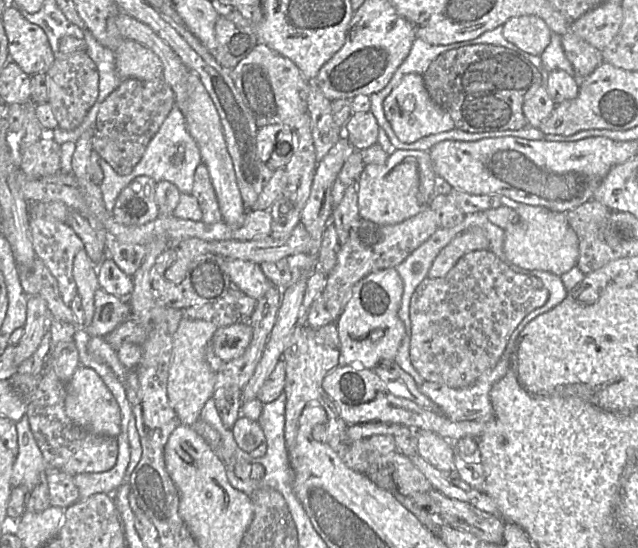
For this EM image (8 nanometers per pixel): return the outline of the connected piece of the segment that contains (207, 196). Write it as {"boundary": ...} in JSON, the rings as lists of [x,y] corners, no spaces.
{"boundary":[[[202,163],[195,170],[190,194],[197,199],[202,210],[201,221],[207,224],[224,221],[209,171]]]}

